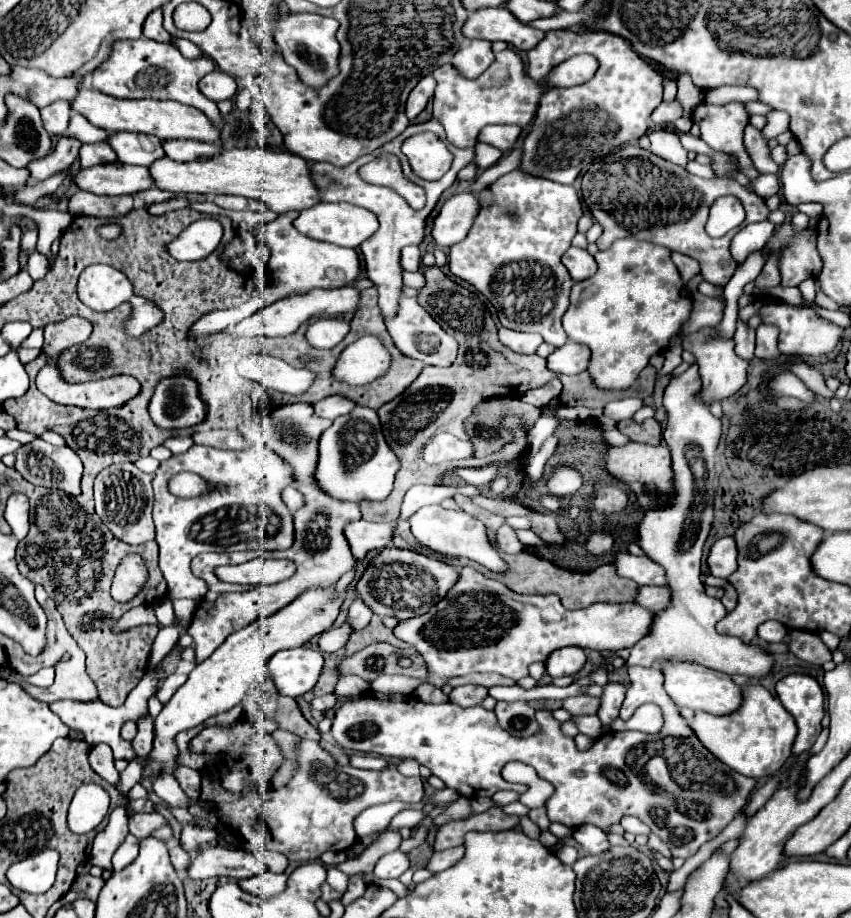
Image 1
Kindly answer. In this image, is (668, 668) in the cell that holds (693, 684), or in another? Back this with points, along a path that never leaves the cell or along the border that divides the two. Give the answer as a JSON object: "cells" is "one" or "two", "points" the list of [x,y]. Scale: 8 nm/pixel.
{"cells":"one","points":[[681,674]]}

